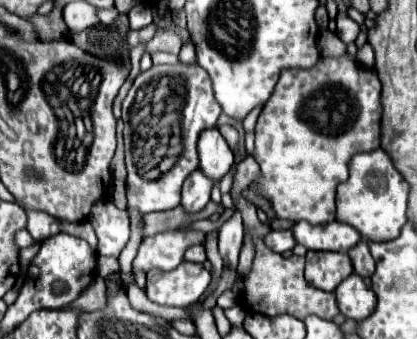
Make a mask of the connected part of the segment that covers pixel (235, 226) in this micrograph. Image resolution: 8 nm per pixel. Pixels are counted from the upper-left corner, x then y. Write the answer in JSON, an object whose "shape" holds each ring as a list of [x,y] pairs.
{"shape":[[[240,212],[232,214],[218,234],[218,248],[224,260],[224,268],[236,270],[238,268],[238,254],[242,248],[242,216]]]}

